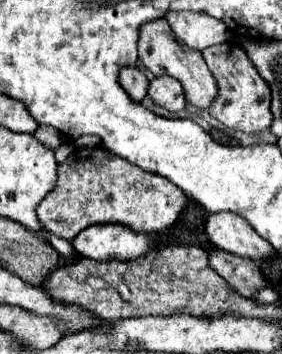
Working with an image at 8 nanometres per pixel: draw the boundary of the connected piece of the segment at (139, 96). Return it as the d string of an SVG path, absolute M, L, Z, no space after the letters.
M124 67L120 71L120 85L134 101L142 101L148 93L148 79L138 67Z

